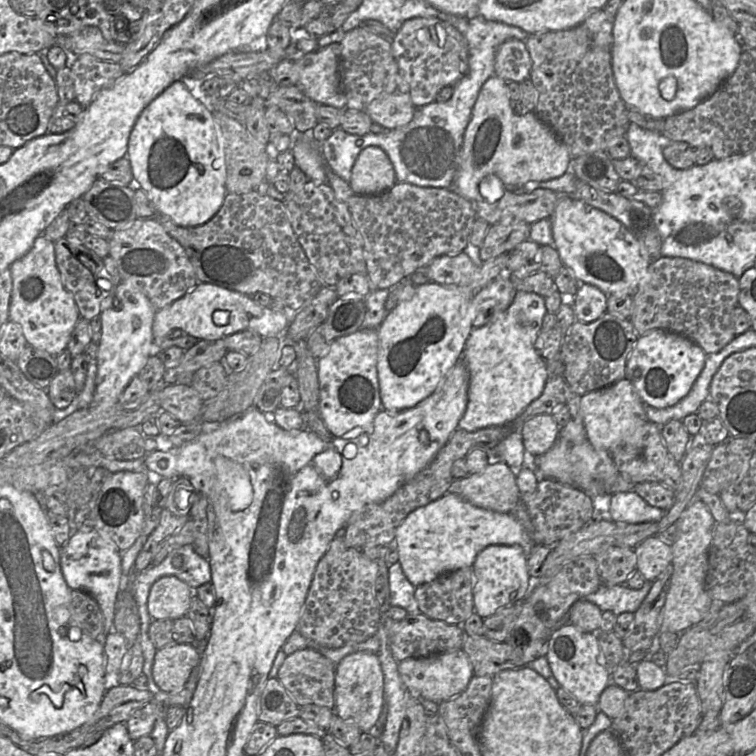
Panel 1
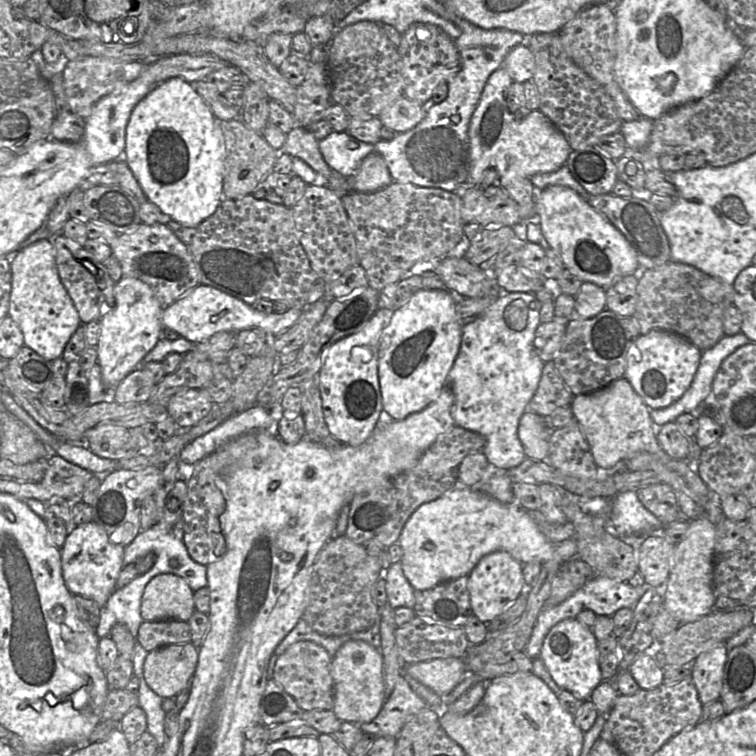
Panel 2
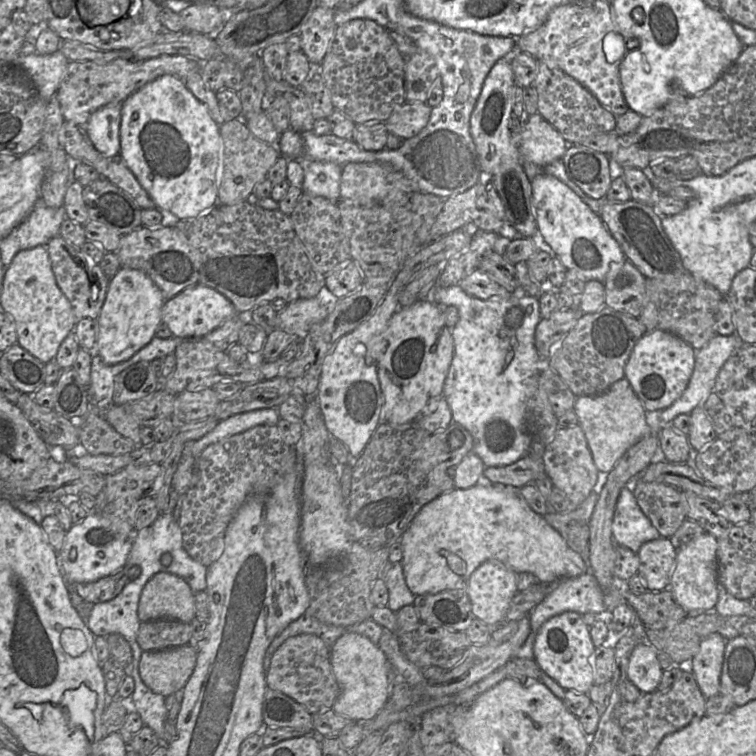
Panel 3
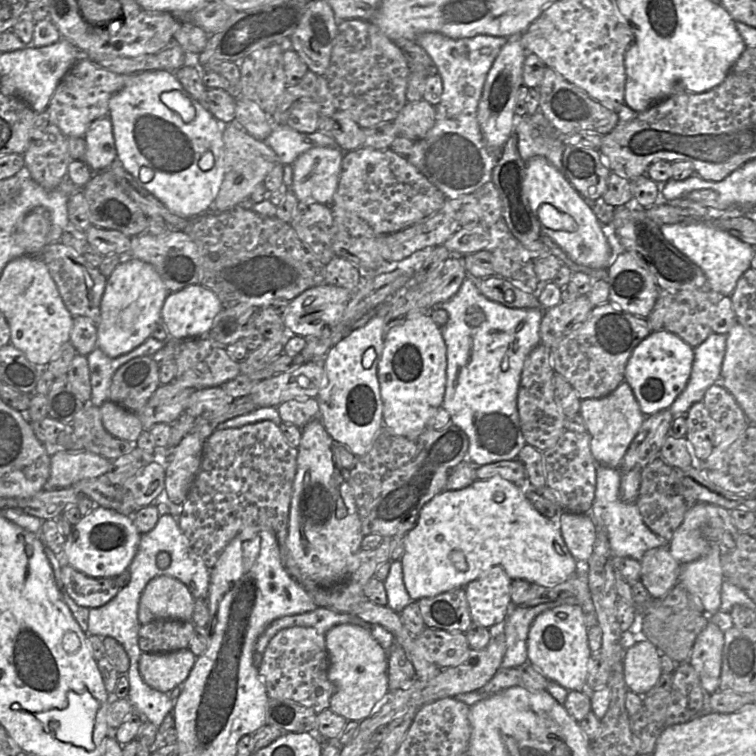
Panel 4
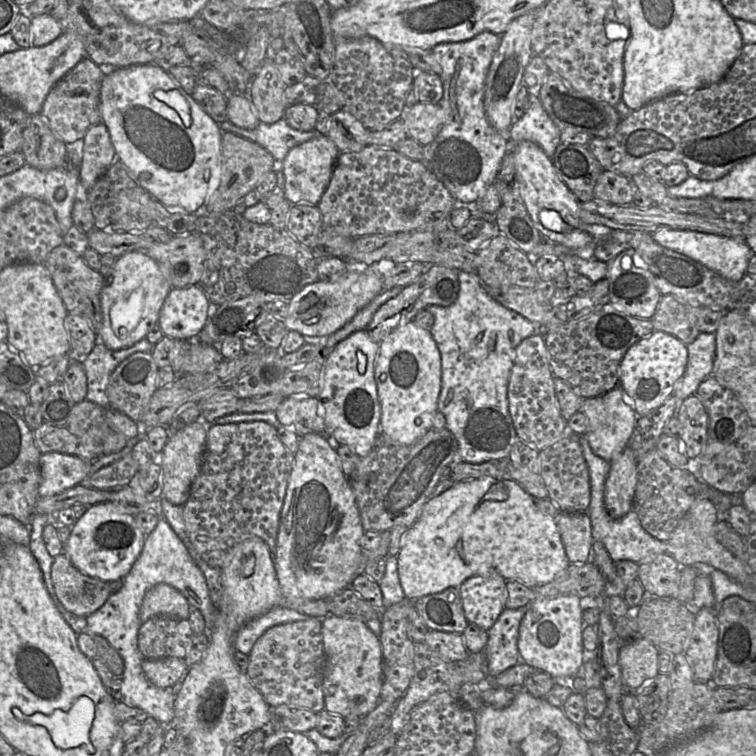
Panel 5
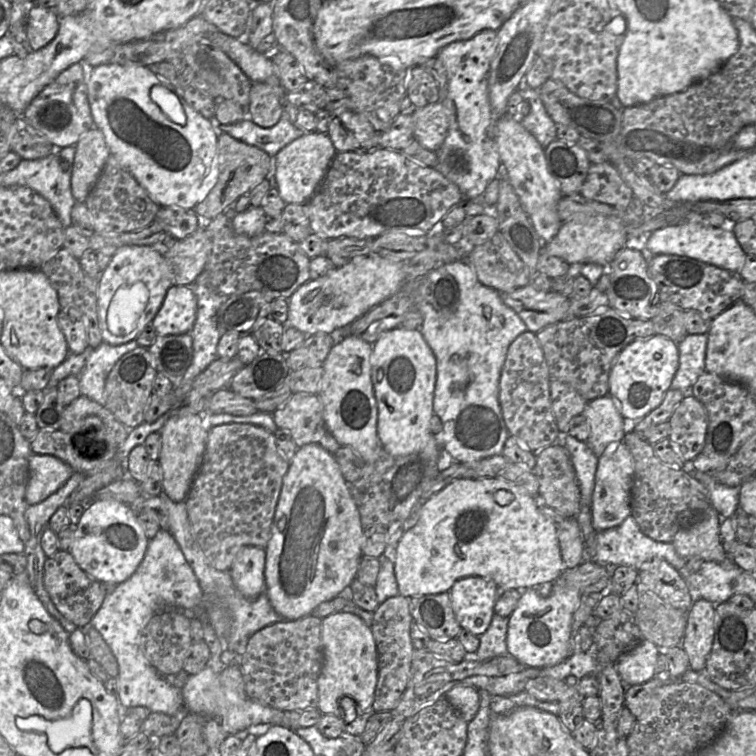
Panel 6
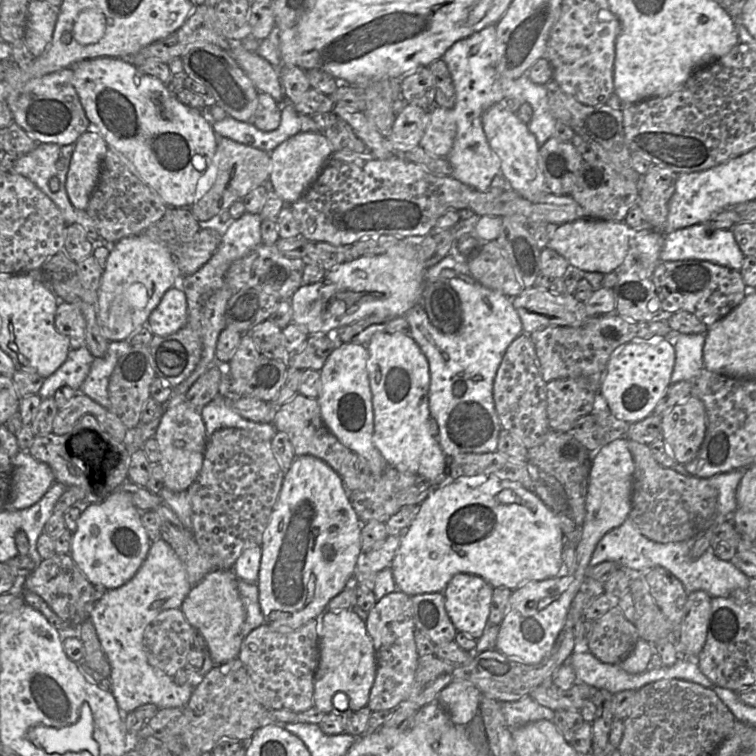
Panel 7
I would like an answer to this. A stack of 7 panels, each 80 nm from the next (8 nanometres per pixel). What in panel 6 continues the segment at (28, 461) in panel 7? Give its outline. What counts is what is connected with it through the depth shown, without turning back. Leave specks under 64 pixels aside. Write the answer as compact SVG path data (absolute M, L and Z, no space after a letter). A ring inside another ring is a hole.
M32 453L25 498L29 506L44 501L74 474L70 465L51 455Z

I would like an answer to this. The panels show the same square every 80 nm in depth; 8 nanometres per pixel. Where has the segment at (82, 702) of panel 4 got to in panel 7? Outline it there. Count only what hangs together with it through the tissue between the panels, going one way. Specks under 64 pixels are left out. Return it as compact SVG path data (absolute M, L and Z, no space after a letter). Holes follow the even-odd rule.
M83 703L79 719L75 724L63 728L36 726L29 731L29 738L47 753L65 754L78 752L82 745L73 745L75 742L90 742L92 730L92 712L89 704Z

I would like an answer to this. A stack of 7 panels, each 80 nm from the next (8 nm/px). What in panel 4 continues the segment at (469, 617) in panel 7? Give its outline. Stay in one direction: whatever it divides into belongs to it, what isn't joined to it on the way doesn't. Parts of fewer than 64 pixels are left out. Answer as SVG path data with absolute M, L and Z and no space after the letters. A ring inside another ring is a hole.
M493 567L465 587L474 623L490 628L503 623L509 612L518 607L511 602L511 582L512 579L501 568Z

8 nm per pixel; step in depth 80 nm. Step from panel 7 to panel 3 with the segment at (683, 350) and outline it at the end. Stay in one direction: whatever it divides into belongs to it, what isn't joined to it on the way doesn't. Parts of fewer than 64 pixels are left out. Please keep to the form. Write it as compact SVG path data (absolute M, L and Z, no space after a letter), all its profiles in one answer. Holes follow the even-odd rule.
M735 332L732 335L721 335L717 333L702 348L696 349L695 367L688 386L682 395L669 407L659 413L660 421L663 425L673 426L672 421L680 414L690 414L695 407L703 405L708 396L714 391L717 376L729 359L729 357L743 344L746 344Z

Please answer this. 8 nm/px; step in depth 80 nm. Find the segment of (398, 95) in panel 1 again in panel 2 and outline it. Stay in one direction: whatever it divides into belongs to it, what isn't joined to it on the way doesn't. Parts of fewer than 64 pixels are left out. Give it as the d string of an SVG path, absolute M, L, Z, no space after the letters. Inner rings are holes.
M401 96L378 116L384 127L396 133L413 129L426 116L426 106Z

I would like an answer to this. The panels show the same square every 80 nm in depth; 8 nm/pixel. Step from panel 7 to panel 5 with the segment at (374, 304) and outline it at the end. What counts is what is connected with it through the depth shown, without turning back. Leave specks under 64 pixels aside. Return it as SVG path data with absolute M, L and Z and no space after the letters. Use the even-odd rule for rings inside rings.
M377 263L370 266L367 264L354 264L346 273L335 281L318 280L306 285L296 293L288 304L288 313L284 323L289 330L295 330L305 337L328 336L342 328L349 322L363 307L369 304L378 294L384 290L383 275L377 269Z

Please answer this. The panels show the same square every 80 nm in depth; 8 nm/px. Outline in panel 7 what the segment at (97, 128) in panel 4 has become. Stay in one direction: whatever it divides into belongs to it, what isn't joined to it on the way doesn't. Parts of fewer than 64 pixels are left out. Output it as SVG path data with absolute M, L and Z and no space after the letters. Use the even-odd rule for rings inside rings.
M96 130L86 131L74 143L66 179L66 190L75 209L87 209L107 150L107 143Z

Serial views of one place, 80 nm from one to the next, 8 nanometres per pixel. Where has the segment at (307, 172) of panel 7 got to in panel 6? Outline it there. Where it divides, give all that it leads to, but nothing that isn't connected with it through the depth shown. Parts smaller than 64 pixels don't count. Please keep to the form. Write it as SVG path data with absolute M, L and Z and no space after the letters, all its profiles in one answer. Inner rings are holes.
M309 132L295 139L275 156L277 189L286 204L305 204L321 185L337 154L331 139L325 133Z

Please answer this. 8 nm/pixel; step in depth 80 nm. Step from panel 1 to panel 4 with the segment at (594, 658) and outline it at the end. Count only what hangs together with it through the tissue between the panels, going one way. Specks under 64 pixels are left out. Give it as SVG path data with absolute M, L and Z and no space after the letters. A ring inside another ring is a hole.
M562 604L539 614L533 621L527 638L528 662L549 681L555 681L568 691L582 691L587 683L591 650L588 628L581 605Z

